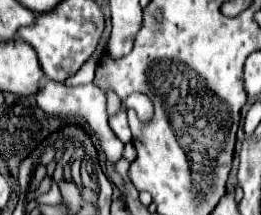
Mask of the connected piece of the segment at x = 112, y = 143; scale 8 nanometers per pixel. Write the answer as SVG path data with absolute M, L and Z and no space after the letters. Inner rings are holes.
M49 81L39 93L37 93L37 105L45 111L45 113L53 113L65 119L75 119L77 123L85 125L87 131L91 135L97 135L101 149L105 151L109 161L119 161L123 155L123 143L115 137L115 133L111 131L111 127L107 125L107 107L105 107L105 93L89 83L89 85L79 85L79 87L67 87L65 83L55 83Z

